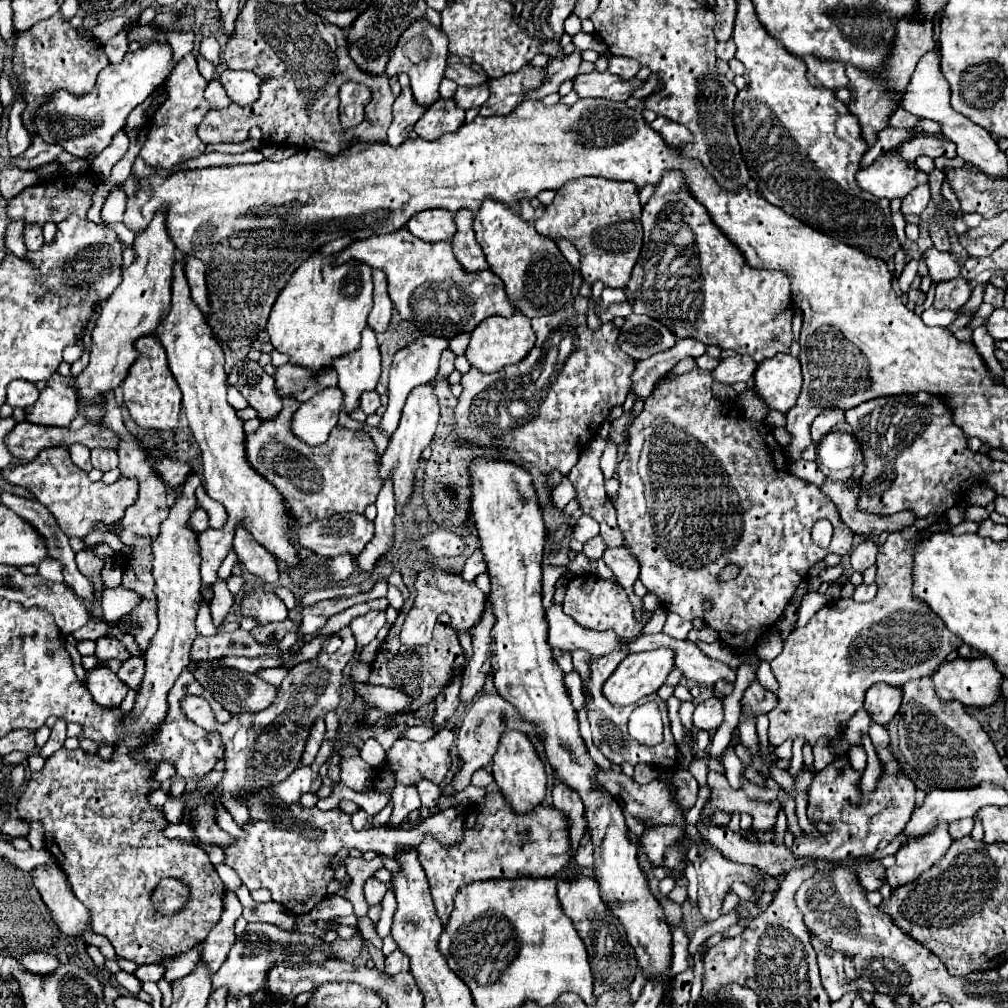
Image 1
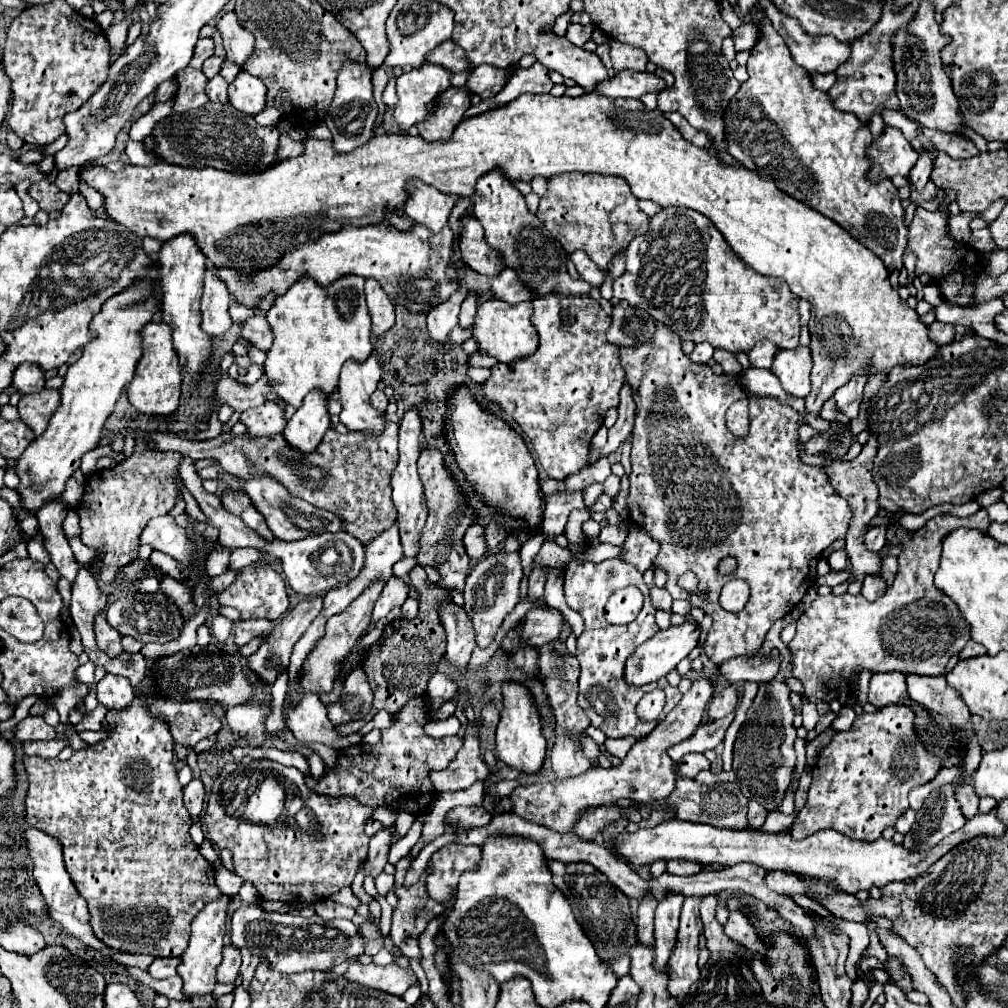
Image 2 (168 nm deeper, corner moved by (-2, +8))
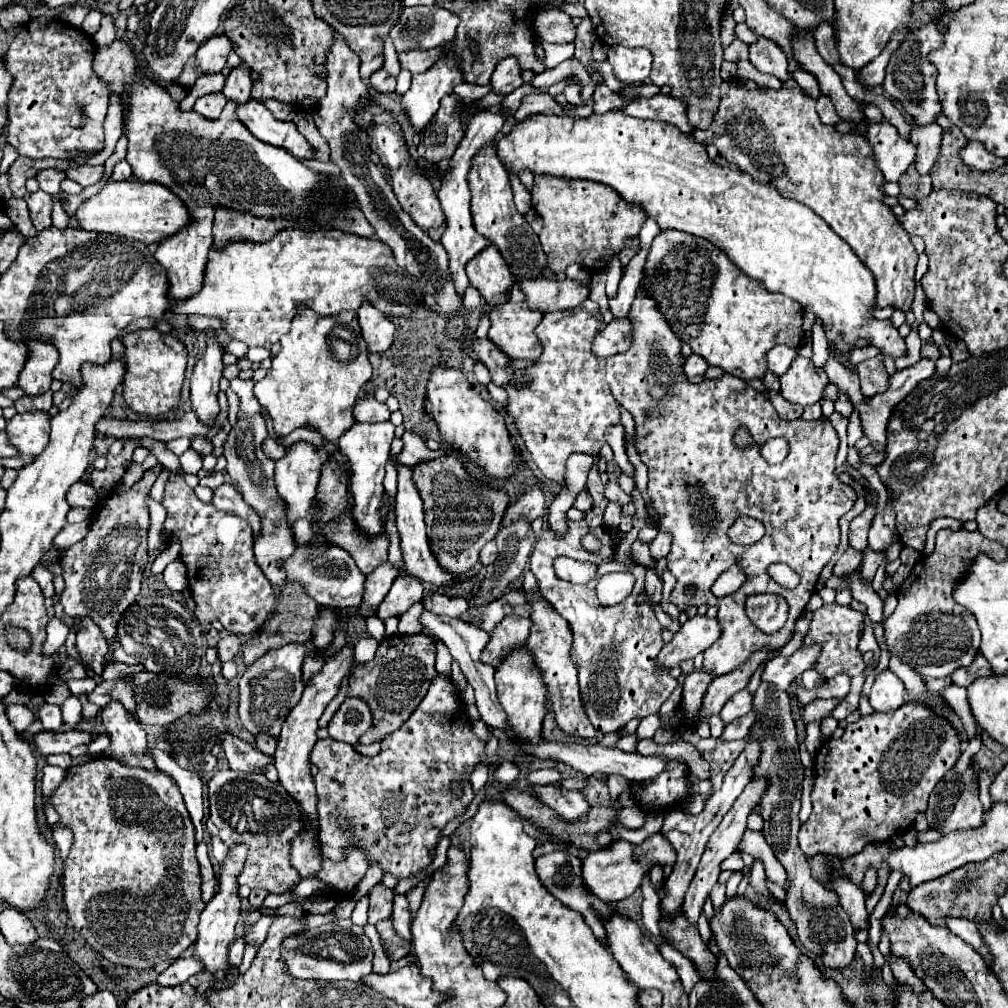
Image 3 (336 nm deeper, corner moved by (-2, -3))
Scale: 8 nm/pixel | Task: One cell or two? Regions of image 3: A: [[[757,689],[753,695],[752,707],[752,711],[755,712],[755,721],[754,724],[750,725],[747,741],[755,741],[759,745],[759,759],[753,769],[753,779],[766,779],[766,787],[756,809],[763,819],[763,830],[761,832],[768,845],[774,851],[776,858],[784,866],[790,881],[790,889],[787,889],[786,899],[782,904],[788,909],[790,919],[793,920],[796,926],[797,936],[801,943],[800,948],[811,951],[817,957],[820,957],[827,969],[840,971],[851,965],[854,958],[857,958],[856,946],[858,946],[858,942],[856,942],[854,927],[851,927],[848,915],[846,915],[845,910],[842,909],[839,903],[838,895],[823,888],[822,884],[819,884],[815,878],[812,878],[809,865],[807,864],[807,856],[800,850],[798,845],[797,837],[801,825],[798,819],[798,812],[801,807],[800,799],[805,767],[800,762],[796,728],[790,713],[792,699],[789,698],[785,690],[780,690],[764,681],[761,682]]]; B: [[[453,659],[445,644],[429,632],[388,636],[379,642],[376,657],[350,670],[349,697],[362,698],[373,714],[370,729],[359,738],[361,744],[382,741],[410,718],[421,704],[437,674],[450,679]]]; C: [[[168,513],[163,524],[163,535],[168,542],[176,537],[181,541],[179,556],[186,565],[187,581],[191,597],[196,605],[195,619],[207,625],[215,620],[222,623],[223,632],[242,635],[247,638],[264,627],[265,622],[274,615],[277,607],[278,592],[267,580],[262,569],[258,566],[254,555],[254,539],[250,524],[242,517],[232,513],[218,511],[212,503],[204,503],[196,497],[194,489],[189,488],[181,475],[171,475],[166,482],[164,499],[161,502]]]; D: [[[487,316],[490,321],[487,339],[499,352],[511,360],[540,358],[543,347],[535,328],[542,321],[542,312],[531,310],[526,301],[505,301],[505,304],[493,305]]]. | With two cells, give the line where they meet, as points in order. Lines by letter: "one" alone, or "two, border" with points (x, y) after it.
A: one
B: two, border (437, 639), (434, 666), (438, 673)
C: one
D: one

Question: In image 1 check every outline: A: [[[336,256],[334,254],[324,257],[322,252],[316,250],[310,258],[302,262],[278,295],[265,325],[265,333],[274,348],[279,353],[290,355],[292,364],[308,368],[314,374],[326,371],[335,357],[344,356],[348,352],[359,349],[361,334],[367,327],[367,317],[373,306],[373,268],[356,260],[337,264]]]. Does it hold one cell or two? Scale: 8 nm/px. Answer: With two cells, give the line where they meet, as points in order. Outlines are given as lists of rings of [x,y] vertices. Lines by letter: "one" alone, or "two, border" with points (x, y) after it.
A: one

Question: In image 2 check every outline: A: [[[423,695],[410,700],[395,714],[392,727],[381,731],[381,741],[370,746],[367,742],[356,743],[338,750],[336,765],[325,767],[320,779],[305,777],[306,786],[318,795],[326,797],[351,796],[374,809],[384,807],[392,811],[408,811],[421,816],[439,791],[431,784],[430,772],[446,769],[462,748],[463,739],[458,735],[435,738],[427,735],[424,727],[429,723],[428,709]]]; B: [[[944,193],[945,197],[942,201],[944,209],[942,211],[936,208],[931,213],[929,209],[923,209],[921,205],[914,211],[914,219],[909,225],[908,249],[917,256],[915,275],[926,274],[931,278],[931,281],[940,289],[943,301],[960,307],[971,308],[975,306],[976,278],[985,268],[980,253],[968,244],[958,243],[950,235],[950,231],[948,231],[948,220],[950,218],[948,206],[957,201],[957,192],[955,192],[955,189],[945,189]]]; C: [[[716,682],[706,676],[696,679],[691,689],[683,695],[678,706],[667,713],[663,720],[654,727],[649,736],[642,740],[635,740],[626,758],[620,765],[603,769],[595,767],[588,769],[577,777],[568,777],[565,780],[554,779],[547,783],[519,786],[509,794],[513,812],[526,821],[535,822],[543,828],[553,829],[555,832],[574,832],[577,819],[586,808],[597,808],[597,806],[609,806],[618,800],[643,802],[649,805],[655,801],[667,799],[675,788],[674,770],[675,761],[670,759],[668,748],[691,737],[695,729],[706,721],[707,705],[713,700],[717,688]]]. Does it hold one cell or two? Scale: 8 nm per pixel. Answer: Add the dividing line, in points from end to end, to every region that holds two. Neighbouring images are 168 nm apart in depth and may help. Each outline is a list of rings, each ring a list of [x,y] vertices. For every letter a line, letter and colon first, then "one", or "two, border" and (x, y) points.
A: one
B: one
C: one

